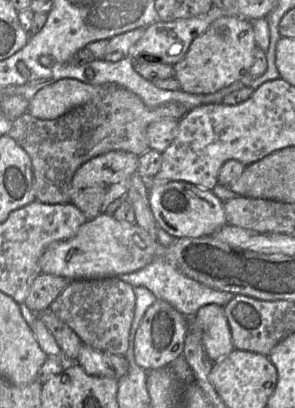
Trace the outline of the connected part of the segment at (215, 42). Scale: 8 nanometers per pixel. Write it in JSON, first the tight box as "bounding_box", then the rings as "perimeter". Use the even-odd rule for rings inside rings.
{"bounding_box":[173,16,256,94],"perimeter":[[[223,16],[190,44],[184,57],[173,65],[180,90],[192,94],[210,94],[241,80],[253,64],[256,46],[252,21],[239,16]]]}

